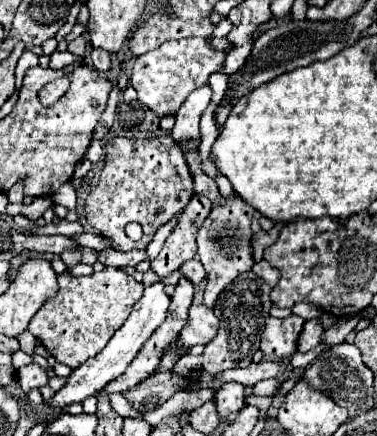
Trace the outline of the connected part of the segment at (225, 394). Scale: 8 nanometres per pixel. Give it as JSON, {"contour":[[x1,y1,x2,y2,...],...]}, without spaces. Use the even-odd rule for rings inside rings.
{"contour":[[224,383,216,391,214,401,218,407,220,419,226,419,230,413,240,411,244,407,244,393,246,393,246,387,242,383]]}

